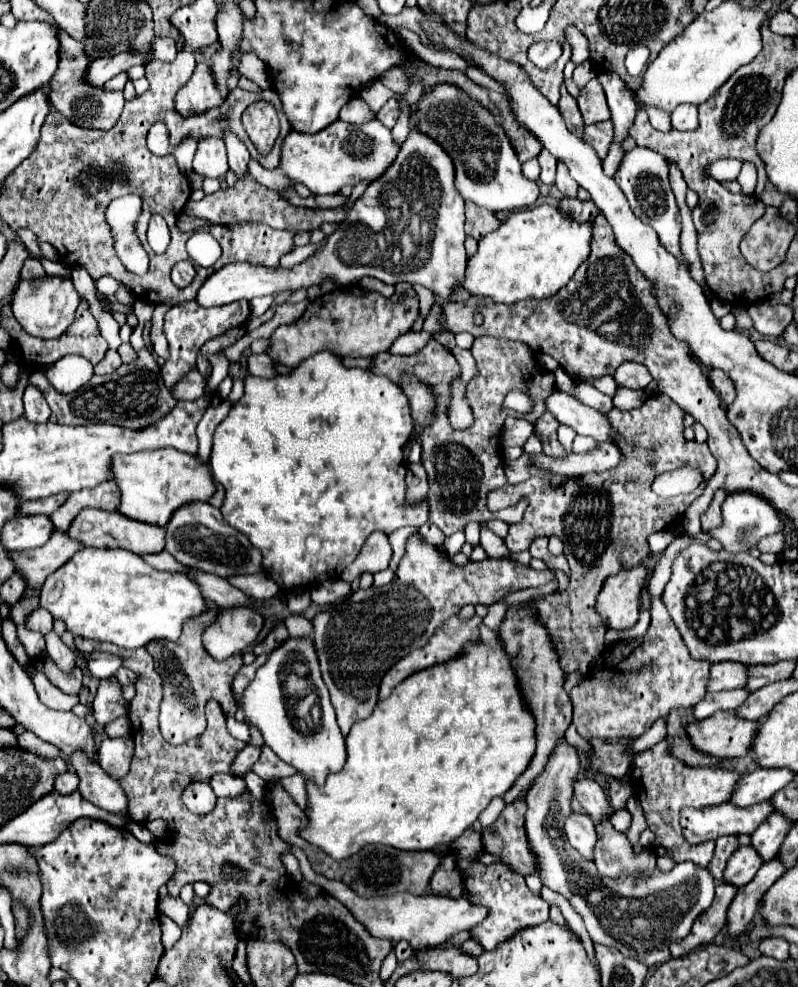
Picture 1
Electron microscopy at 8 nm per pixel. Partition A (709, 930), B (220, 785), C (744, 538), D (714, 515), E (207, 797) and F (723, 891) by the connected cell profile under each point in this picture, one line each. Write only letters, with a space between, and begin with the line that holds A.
A F
B
C
D
E

